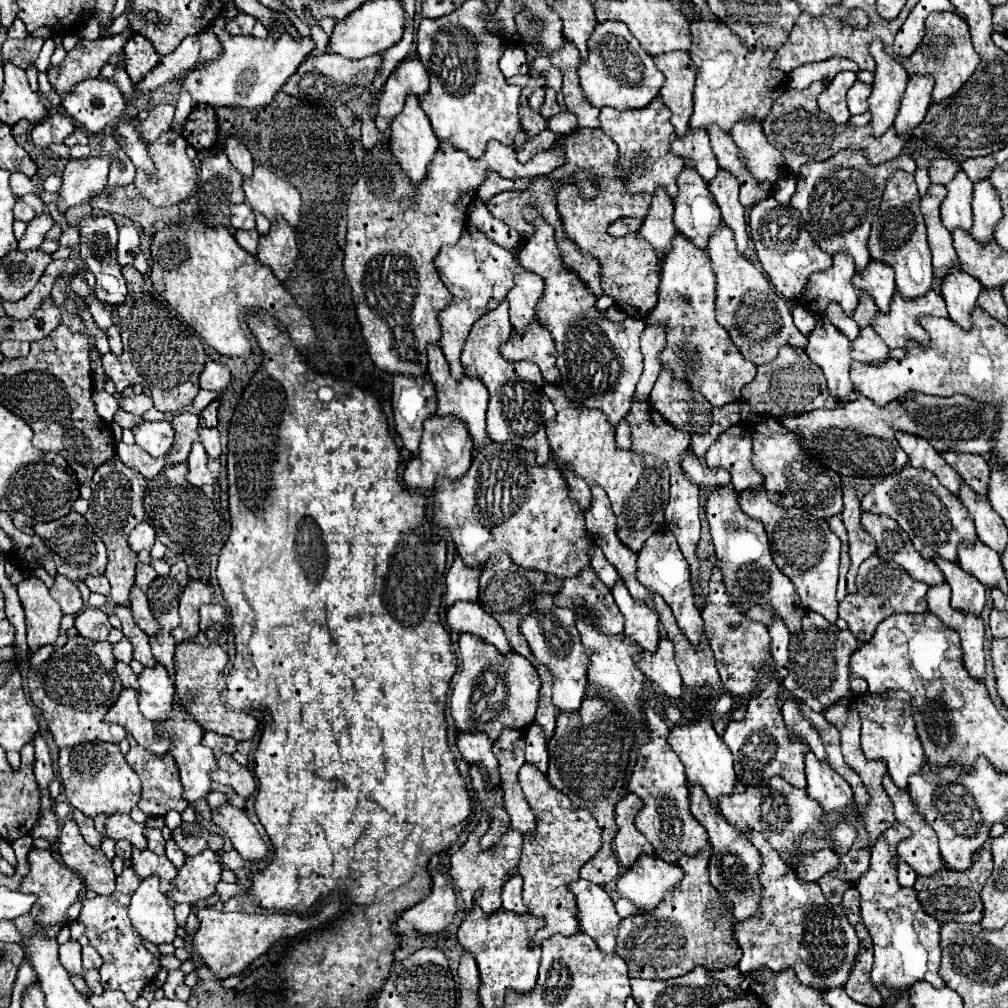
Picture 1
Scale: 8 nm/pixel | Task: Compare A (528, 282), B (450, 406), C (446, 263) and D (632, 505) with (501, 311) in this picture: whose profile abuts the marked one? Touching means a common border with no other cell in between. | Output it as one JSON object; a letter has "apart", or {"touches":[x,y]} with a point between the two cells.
{"A":{"touches":[509,315]},"B":{"touches":[487,403]},"C":{"touches":[470,330]},"D":{"touches":[550,422]}}

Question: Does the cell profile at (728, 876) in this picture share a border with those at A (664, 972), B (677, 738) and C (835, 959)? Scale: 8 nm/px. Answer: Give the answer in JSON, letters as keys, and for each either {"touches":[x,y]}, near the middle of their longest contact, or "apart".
{"A":{"touches":[719,891]},"B":{"touches":[707,797]},"C":{"touches":[758,881]}}

